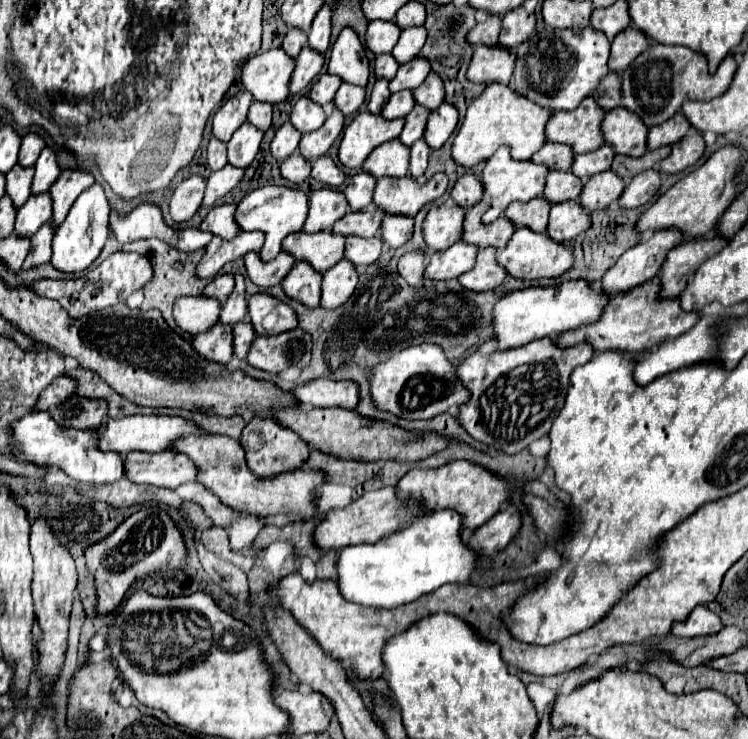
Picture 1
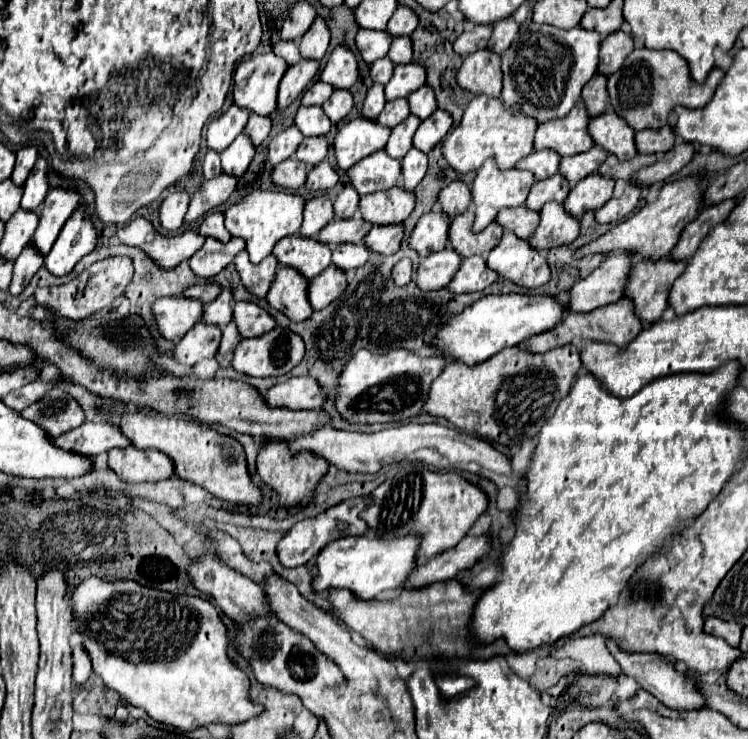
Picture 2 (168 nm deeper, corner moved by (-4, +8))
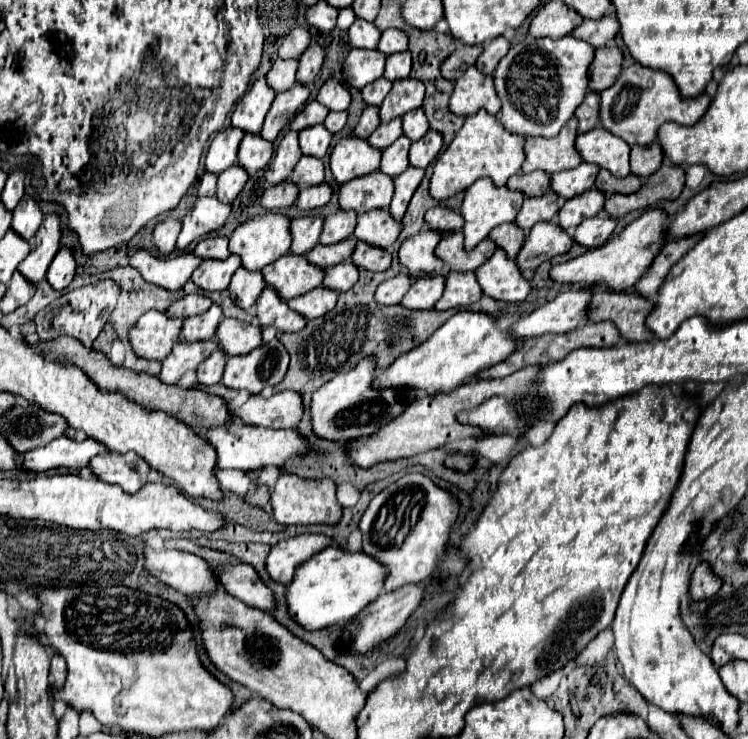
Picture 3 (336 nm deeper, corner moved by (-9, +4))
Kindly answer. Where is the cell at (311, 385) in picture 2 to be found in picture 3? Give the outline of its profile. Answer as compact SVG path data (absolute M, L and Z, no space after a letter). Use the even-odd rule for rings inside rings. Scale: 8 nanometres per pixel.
M277 392L271 398L251 396L241 408L229 408L233 418L249 426L263 428L293 428L303 414L303 402L297 392Z

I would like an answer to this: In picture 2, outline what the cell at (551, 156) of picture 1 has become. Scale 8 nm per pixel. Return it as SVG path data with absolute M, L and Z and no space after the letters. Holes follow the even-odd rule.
M544 148L544 150L532 152L530 156L522 158L522 160L516 164L516 168L530 170L530 172L534 172L536 180L544 180L546 176L552 176L552 174L558 172L560 160L562 160L562 156L560 156L558 152L552 152L550 148Z

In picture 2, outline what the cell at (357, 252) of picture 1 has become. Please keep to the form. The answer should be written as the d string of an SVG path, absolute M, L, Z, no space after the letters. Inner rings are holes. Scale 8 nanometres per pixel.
M344 242L338 244L334 248L334 256L332 256L332 264L340 266L342 270L352 270L358 268L362 264L366 264L366 260L370 258L372 250L366 244L352 244L352 242Z

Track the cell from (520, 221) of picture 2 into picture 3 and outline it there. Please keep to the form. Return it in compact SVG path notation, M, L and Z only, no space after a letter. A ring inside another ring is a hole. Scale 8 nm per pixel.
M501 224L499 228L495 228L493 232L489 232L487 236L491 242L497 244L497 248L501 248L507 258L515 258L519 254L519 248L523 246L525 240L525 232L521 228L515 228L515 224Z

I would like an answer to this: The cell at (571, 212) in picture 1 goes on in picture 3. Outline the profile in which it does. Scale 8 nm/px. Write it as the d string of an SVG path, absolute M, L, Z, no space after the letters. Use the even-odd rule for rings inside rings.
M539 222L535 224L535 228L529 230L515 258L517 268L527 276L545 260L551 260L553 256L569 252L571 246L573 246L573 240L563 228L559 228L553 222Z

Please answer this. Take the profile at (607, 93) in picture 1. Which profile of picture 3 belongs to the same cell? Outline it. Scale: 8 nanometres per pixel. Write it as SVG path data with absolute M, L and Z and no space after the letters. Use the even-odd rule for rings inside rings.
M587 92L583 104L575 112L575 118L579 120L577 134L583 134L583 132L593 130L599 124L599 94Z

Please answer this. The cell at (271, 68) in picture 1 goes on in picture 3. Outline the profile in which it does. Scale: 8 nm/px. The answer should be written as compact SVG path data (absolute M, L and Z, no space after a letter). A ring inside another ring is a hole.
M265 78L255 80L251 86L251 92L247 90L247 94L235 104L231 126L247 134L257 134L273 104L273 98L275 94L271 92L271 88L267 88Z

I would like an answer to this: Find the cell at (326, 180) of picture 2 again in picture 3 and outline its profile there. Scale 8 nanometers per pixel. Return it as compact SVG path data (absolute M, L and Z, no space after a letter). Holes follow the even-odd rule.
M325 182L319 184L319 188L303 188L297 198L297 208L301 208L301 210L321 208L331 200L331 196L333 196L333 190Z

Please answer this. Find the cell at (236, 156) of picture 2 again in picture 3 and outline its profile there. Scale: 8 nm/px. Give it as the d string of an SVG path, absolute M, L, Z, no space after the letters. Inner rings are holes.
M239 164L231 166L227 172L221 172L217 178L217 198L223 200L225 204L231 204L237 194L243 190L245 182L247 182L247 172L241 172L243 168L239 168Z

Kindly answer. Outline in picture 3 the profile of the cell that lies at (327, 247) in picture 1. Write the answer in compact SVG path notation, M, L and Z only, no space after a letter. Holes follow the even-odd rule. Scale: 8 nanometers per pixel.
M281 256L275 264L263 268L263 280L271 286L281 300L291 300L319 286L325 272L319 272L313 264L307 264L305 256Z

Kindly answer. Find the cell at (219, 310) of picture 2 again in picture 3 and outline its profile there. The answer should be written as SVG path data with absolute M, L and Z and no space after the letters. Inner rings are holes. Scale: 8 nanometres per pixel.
M213 304L205 314L201 316L193 316L191 320L183 322L179 340L183 342L199 342L199 340L211 340L215 336L215 324L219 324L219 320L223 318L221 308L217 304Z

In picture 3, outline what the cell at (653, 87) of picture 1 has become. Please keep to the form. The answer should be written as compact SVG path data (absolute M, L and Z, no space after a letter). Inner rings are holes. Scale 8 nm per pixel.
M639 64L629 66L619 74L615 84L601 92L601 106L599 106L599 122L601 128L607 132L623 138L629 146L649 146L655 142L655 132L665 122L675 122L681 126L691 126L699 122L711 98L701 94L691 100L683 100L679 92L675 92L675 84L671 84L669 76L663 72L651 72L647 68L639 68Z

